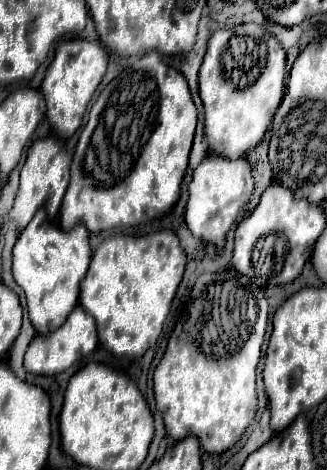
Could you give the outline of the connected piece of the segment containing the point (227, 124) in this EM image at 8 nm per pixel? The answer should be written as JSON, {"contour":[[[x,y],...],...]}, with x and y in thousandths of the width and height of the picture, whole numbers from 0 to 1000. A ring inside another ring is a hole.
{"contour":[[[746,49],[716,62],[667,62],[630,104],[624,134],[612,143],[612,206],[624,219],[624,287],[636,296],[636,313],[691,338],[734,338],[752,321],[777,317],[869,206],[869,160],[875,160],[875,113],[838,74],[820,74],[807,57],[783,49]],[[765,70],[789,70],[789,79],[813,96],[813,138],[795,164],[765,181],[758,172],[758,79]]]}

